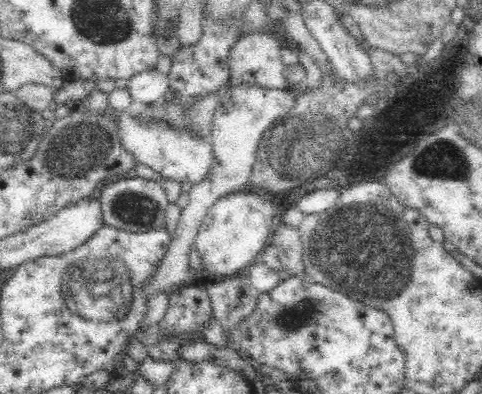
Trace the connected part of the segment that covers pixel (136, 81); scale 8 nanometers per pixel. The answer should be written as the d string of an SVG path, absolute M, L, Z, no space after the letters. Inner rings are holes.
M156 69L145 71L133 75L126 88L137 107L159 102L169 92L169 77Z

